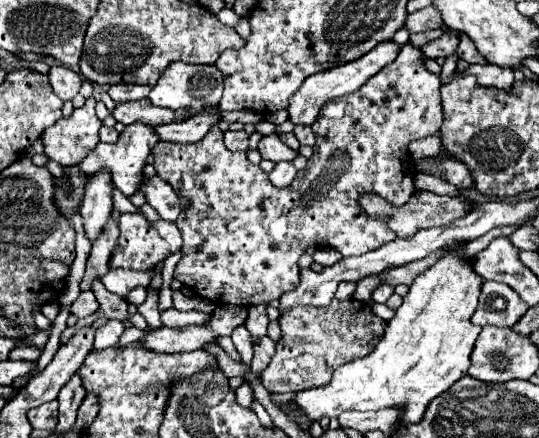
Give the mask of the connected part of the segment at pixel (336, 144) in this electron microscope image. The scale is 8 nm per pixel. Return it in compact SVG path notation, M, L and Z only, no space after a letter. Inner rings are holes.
M406 42L402 44L394 62L384 66L372 80L340 100L332 100L320 110L320 116L312 124L316 134L314 154L308 160L304 172L298 172L296 180L280 190L260 166L246 158L246 152L232 152L224 146L222 130L212 126L210 132L196 144L168 144L158 142L152 148L154 168L180 198L180 216L176 220L182 232L182 258L174 270L174 278L190 288L198 298L210 300L218 306L254 306L278 300L284 292L296 288L300 278L298 260L310 246L330 246L342 256L360 256L372 252L386 242L394 240L396 234L378 220L366 218L358 208L358 196L364 192L376 192L388 198L392 204L404 204L414 192L414 164L410 162L408 144L412 140L438 134L442 112L438 88L442 86L440 76L432 74L424 66L424 52Z

